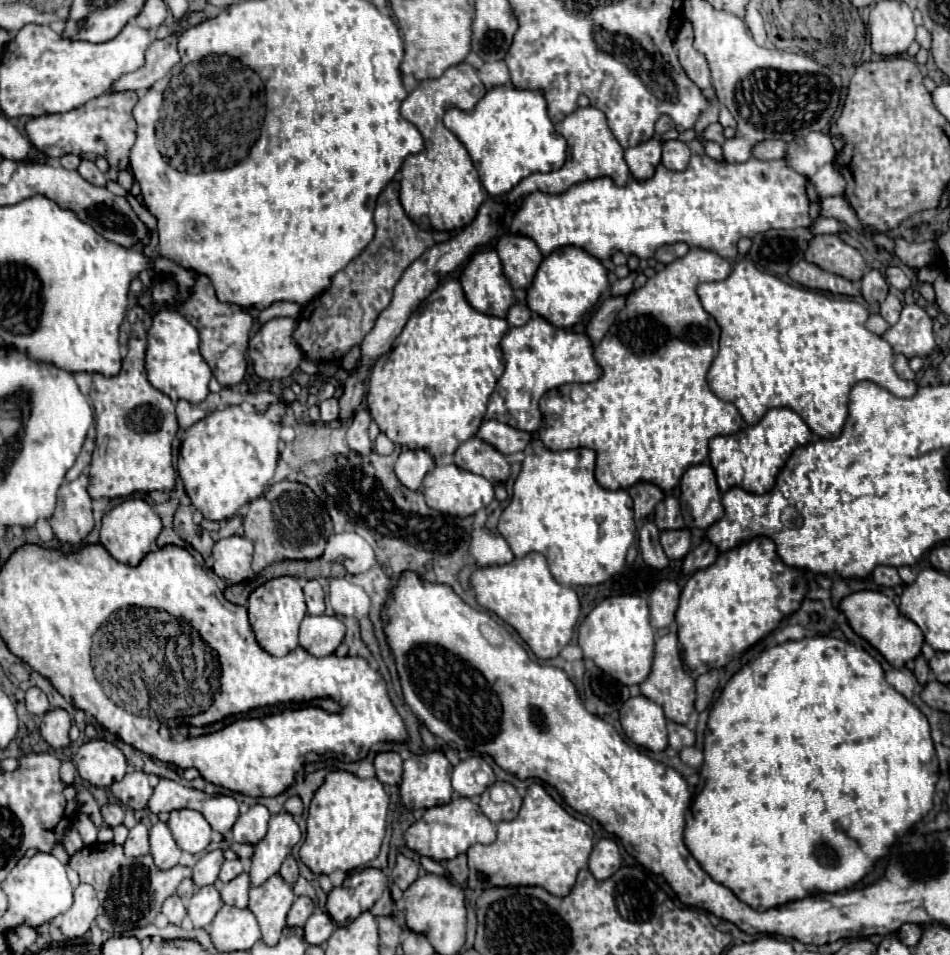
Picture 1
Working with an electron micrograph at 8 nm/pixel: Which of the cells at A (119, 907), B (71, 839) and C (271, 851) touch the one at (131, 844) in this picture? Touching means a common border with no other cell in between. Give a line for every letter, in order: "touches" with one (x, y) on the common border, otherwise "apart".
A: touches (132, 857)
B: apart
C: apart

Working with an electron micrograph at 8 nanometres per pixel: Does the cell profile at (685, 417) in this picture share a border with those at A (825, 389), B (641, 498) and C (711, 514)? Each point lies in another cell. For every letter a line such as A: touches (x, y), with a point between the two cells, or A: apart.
A: touches (718, 396)
B: touches (650, 483)
C: touches (687, 469)

